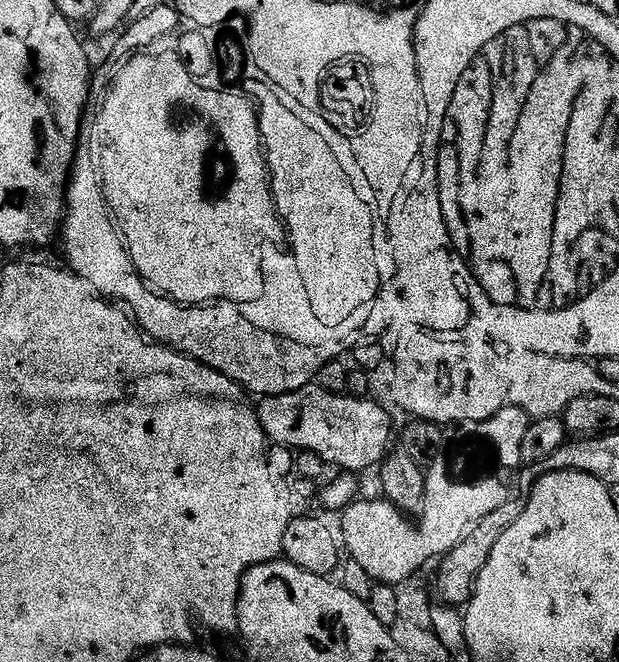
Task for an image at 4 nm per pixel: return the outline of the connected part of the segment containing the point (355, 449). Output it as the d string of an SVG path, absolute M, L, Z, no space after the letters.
M316 382L281 396L265 396L259 401L258 411L265 437L273 445L300 452L312 451L324 460L325 465L332 467L333 464L336 470L344 474L361 474L360 472L366 471L367 468L375 469L383 463L394 444L392 442L392 420L388 417L389 409L385 405L375 404L370 398L351 396L343 392L331 392L321 388Z

